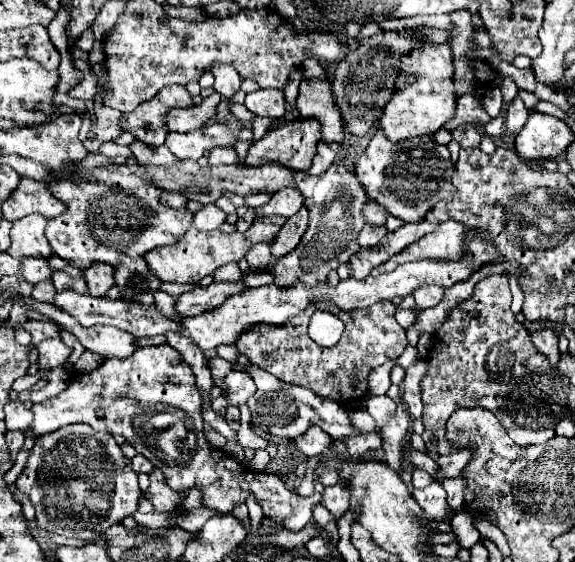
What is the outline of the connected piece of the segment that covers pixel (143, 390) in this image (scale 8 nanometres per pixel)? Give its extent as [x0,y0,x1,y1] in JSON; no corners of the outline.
[29,344,323,530]

